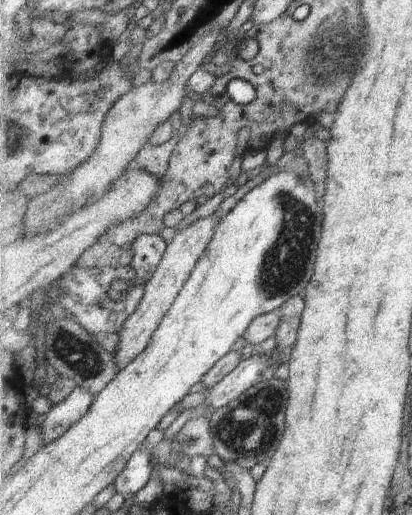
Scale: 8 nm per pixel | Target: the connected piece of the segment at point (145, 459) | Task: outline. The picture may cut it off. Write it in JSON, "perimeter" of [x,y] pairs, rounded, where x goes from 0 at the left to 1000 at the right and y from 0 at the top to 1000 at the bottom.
{"perimeter":[[[376,831],[371,839],[362,839],[357,854],[342,862],[345,866],[325,885],[313,889],[308,909],[282,928],[277,948],[284,957],[316,965],[357,944],[357,936],[367,932],[371,913],[376,913],[376,905],[369,901],[369,882],[393,849],[393,835]]]}

